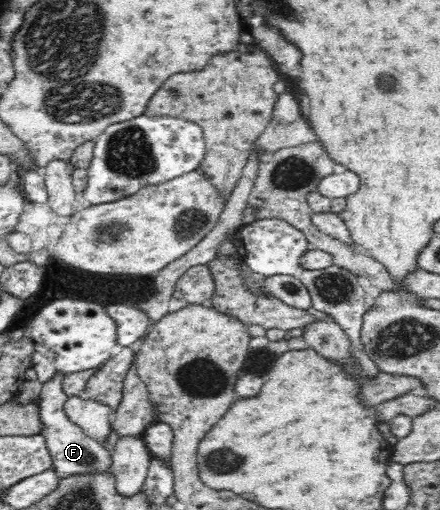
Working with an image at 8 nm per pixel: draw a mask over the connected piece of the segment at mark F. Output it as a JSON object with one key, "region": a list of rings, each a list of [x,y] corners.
{"region":[[[57,371],[48,381],[44,382],[43,390],[38,398],[40,404],[40,417],[44,424],[40,432],[45,437],[47,448],[53,459],[54,471],[63,477],[73,475],[102,475],[111,473],[112,451],[107,450],[99,441],[87,436],[85,431],[69,420],[64,411],[68,394],[62,387],[62,373]]]}

